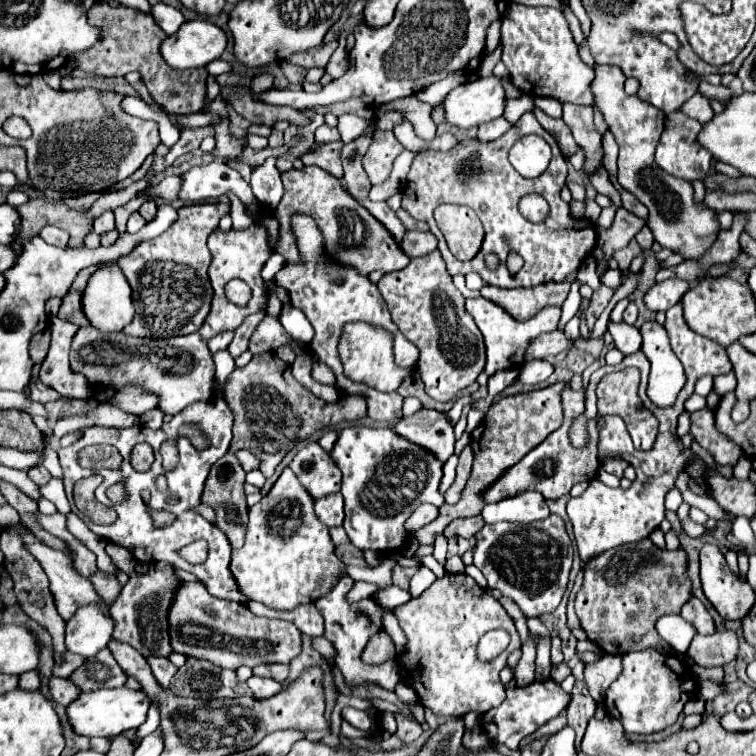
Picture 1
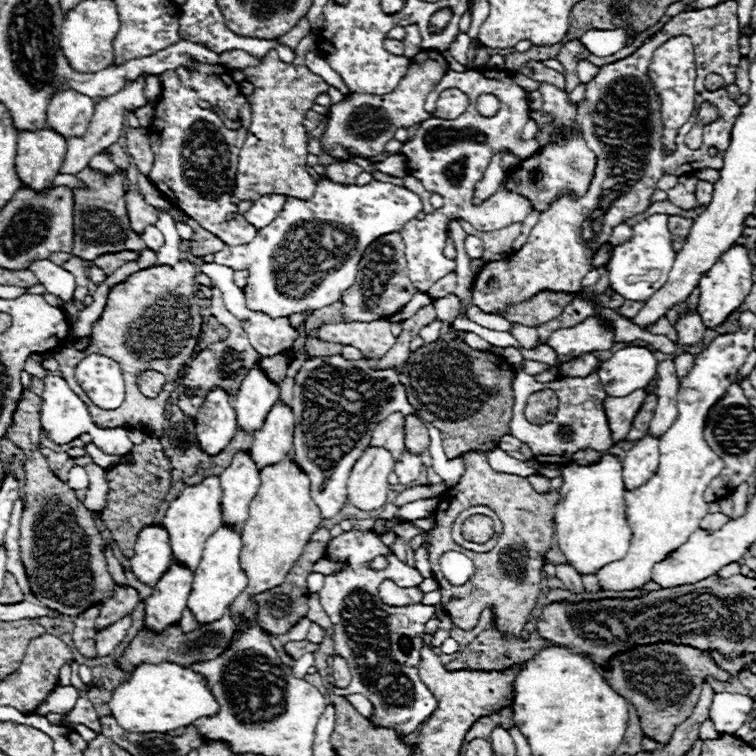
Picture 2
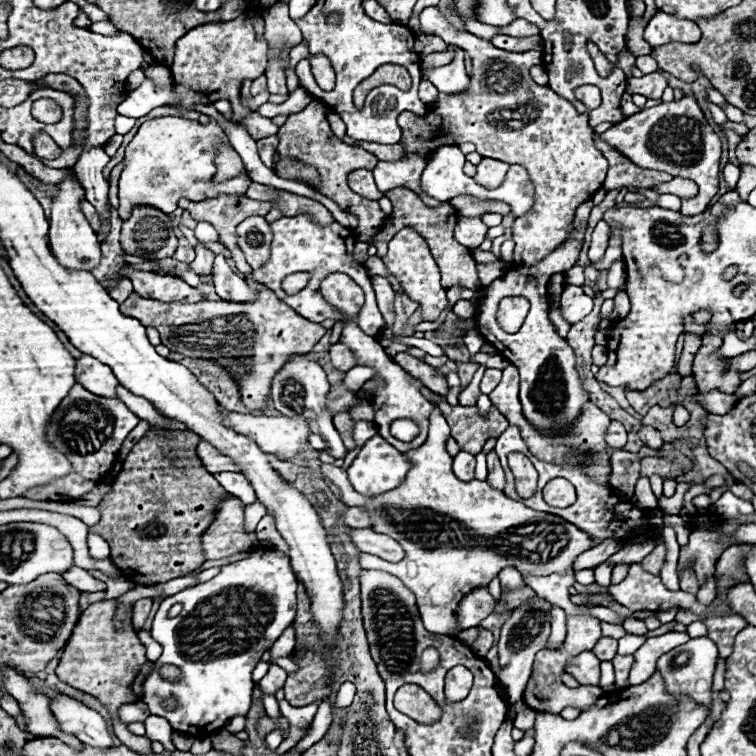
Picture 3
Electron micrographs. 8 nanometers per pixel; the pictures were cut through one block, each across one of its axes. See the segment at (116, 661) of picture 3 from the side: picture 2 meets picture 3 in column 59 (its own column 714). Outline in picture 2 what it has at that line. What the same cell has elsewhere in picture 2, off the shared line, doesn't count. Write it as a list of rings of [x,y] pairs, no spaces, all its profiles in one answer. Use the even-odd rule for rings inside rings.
[[[652,644],[614,656],[606,680],[616,692],[620,692],[620,696],[636,706],[644,734],[660,744],[668,744],[676,726],[692,714],[706,676],[720,680],[726,676],[714,664],[710,652],[676,644]]]

